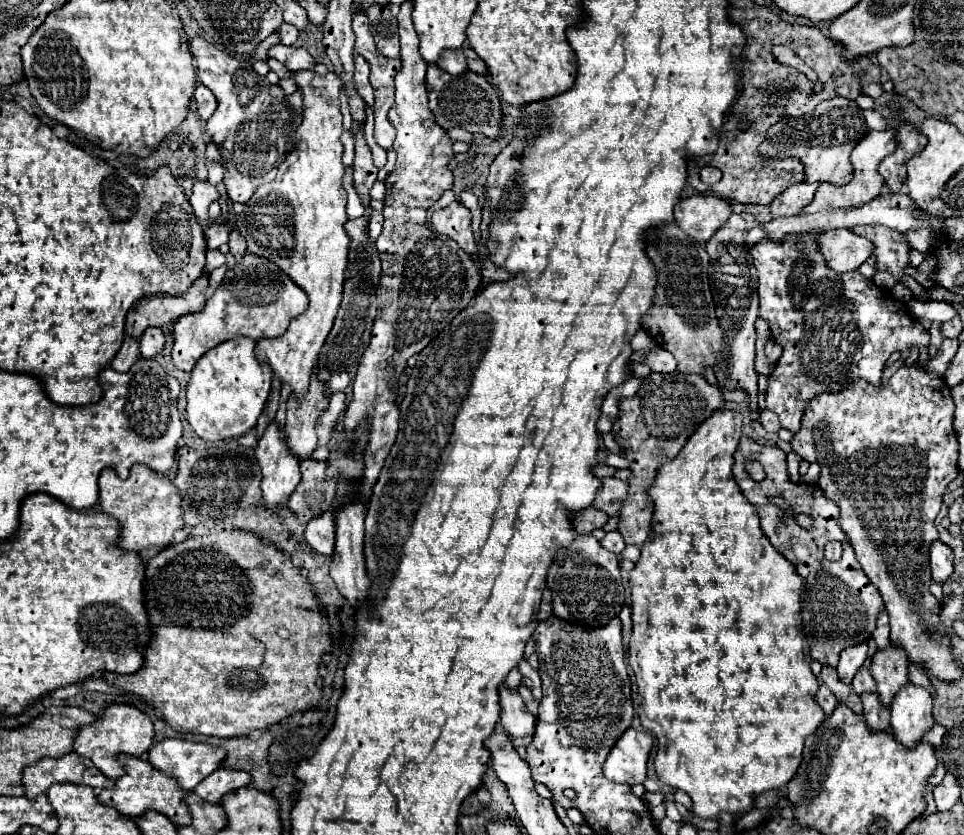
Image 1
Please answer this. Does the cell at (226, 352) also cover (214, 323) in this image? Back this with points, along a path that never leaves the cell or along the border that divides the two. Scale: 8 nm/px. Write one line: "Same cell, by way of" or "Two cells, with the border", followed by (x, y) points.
Two cells, with the border (190, 372), (207, 351), (229, 339), (245, 336), (258, 340)

